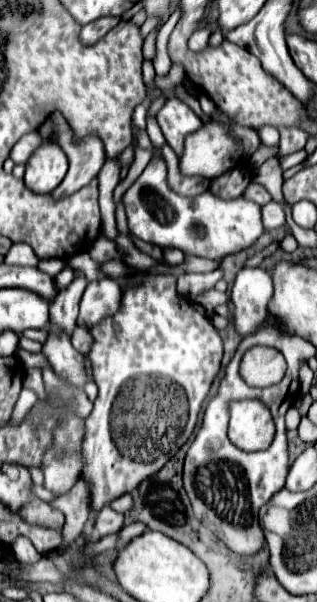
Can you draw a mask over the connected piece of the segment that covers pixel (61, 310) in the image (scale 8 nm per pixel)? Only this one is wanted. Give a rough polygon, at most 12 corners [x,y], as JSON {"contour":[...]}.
{"contour":[[74,270],[74,280],[50,302],[54,330],[72,334],[78,304],[88,280]]}

